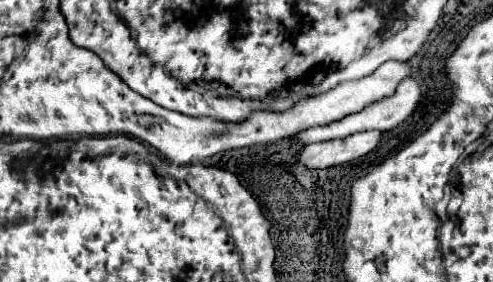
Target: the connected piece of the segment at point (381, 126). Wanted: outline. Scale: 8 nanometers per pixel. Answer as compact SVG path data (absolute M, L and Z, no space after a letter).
M406 77L404 81L400 81L400 85L396 87L396 93L390 95L390 97L384 97L380 101L374 101L370 103L368 107L364 107L362 111L354 113L354 115L348 115L340 121L334 121L334 123L328 123L328 125L320 125L320 127L310 127L310 129L304 129L300 133L294 135L294 139L302 141L302 143L316 143L316 141L328 141L328 139L338 139L338 137L346 137L346 135L352 135L352 133L360 133L360 131L370 131L370 129L376 129L376 131L392 131L394 127L398 127L406 117L412 115L412 111L416 109L418 101L420 101L420 87L418 83L412 79L412 77Z

